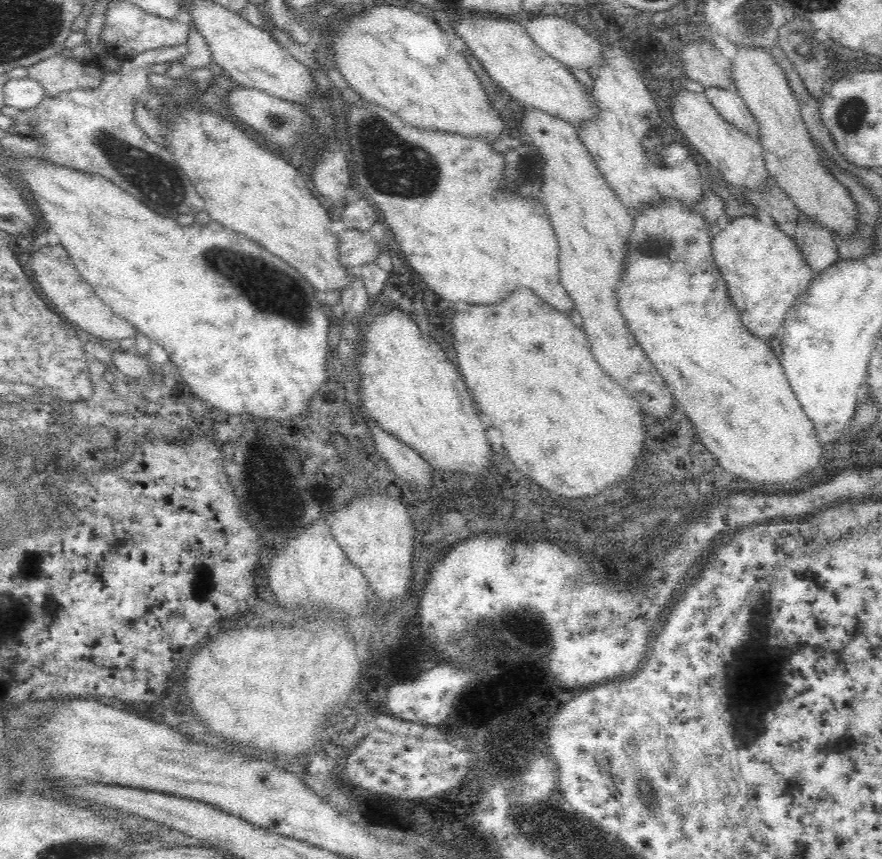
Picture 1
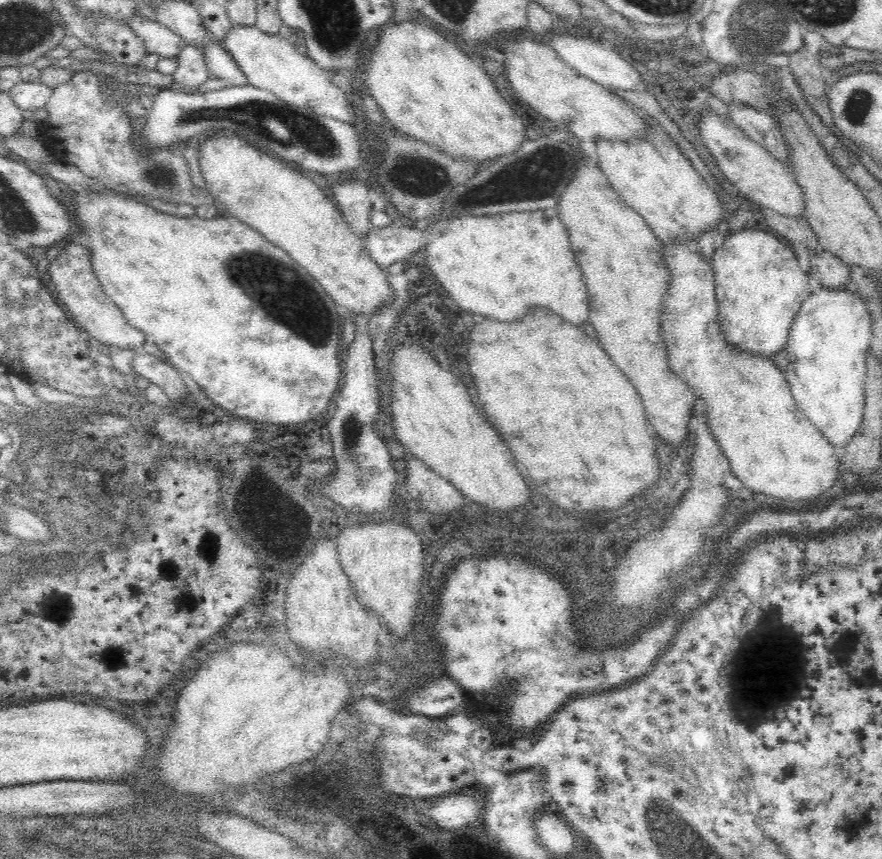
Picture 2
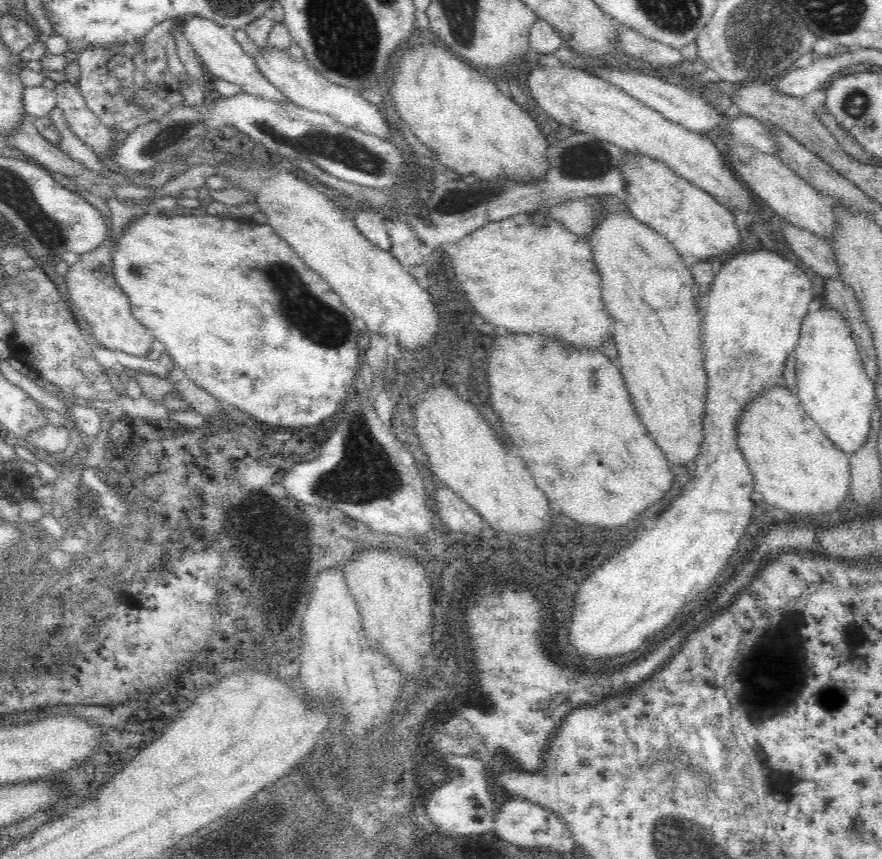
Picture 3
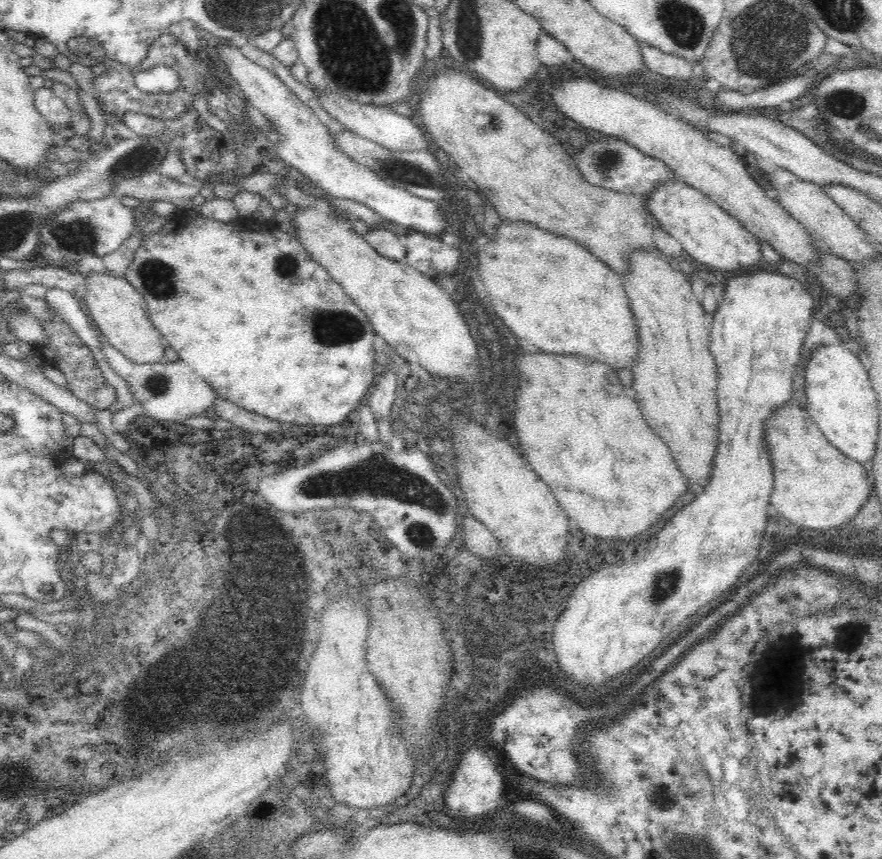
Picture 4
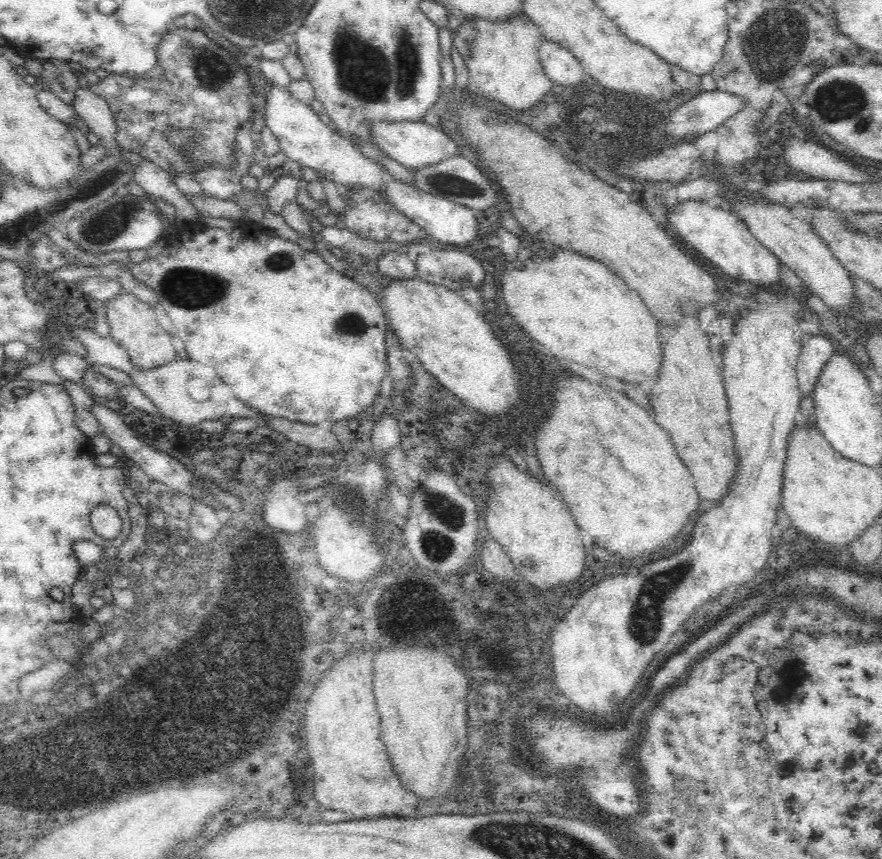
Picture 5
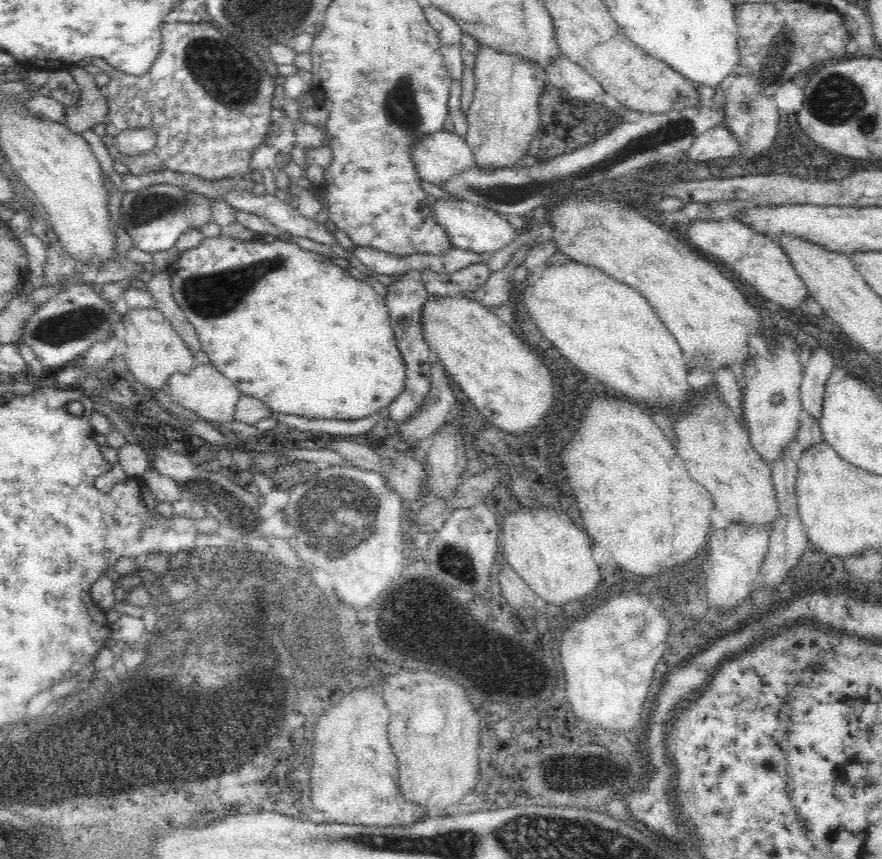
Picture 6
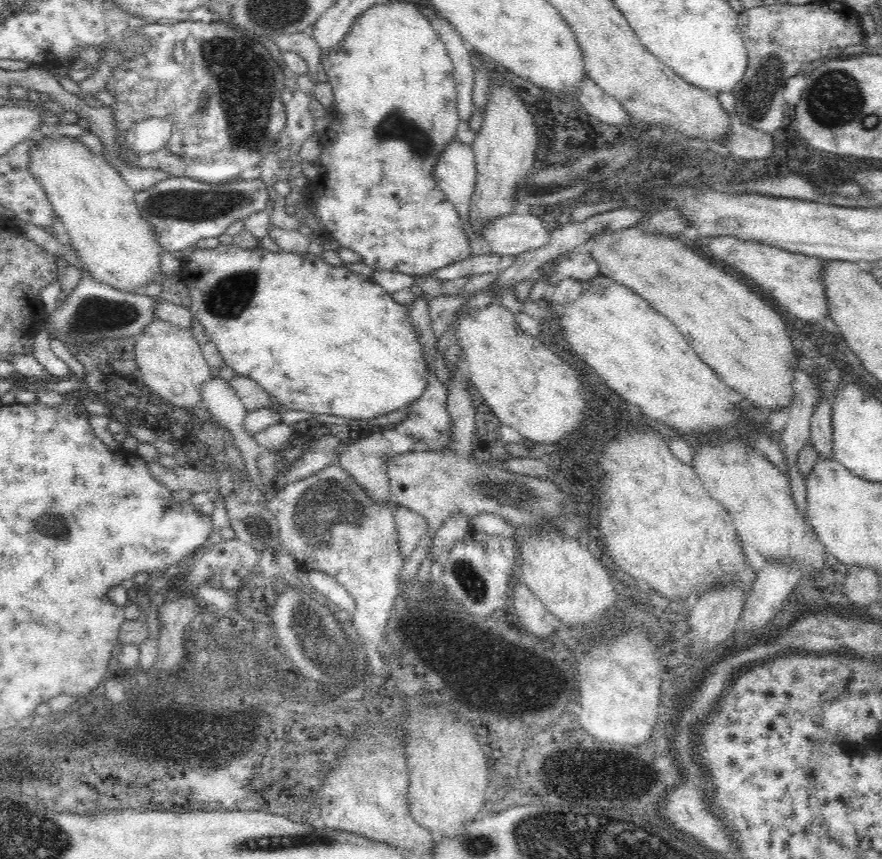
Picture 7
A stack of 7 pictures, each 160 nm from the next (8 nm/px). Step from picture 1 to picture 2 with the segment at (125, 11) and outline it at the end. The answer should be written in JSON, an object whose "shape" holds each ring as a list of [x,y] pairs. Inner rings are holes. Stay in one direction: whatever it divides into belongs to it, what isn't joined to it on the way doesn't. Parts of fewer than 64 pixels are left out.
{"shape":[[[140,15],[131,18],[129,27],[145,42],[146,48],[160,59],[174,59],[185,47],[182,37],[174,34],[159,22],[143,19]]]}

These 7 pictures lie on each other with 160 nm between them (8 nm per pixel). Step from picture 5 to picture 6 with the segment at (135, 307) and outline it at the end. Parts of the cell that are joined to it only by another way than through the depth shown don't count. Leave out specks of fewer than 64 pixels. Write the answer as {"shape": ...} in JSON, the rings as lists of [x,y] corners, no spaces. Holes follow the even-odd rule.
{"shape":[[[160,309],[134,310],[126,314],[122,326],[122,335],[126,348],[123,353],[130,372],[136,380],[154,392],[169,393],[169,380],[175,374],[189,375],[197,362],[194,353],[175,331],[173,324],[162,315]]]}

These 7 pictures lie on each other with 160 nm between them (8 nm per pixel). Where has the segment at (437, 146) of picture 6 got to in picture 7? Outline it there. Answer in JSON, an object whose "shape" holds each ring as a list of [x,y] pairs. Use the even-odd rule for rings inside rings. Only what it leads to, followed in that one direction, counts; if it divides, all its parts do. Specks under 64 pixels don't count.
{"shape":[[[454,139],[451,143],[448,143],[448,146],[440,155],[440,160],[438,160],[436,168],[434,168],[434,177],[436,177],[436,183],[438,183],[438,187],[444,192],[447,201],[454,206],[454,209],[460,215],[463,228],[465,229],[465,232],[467,232],[472,255],[494,254],[492,248],[488,246],[488,242],[474,232],[474,229],[468,221],[470,202],[472,196],[474,196],[474,190],[476,190],[477,180],[476,160],[475,154],[473,153],[473,147],[464,145],[464,143],[461,143],[458,139]]]}

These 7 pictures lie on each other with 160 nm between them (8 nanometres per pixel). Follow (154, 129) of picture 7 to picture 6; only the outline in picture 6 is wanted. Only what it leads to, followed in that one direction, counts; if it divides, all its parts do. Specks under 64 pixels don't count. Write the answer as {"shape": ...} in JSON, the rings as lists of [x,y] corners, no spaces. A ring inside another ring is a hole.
{"shape":[[[128,128],[115,138],[115,147],[126,157],[148,154],[157,143],[157,132],[153,128]]]}

